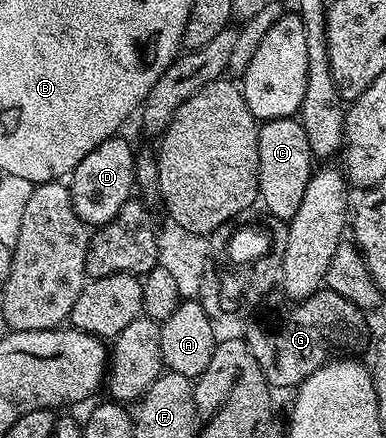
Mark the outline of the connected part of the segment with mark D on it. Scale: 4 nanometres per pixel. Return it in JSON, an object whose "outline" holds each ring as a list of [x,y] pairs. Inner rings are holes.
{"outline":[[[118,134],[99,142],[79,166],[75,166],[73,175],[67,187],[71,194],[71,202],[75,206],[75,214],[86,226],[100,226],[111,222],[119,210],[134,195],[135,185],[135,148],[124,140],[124,135]]]}

